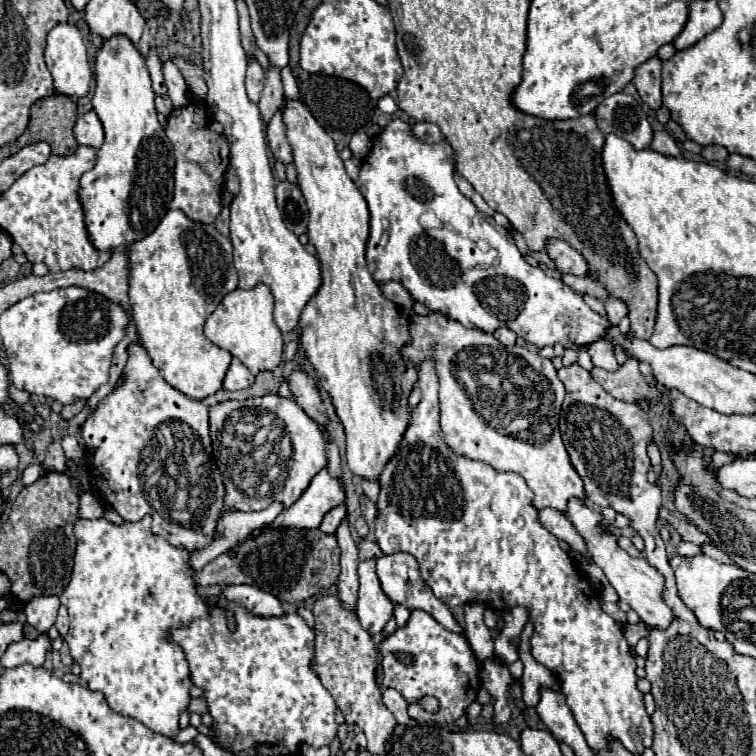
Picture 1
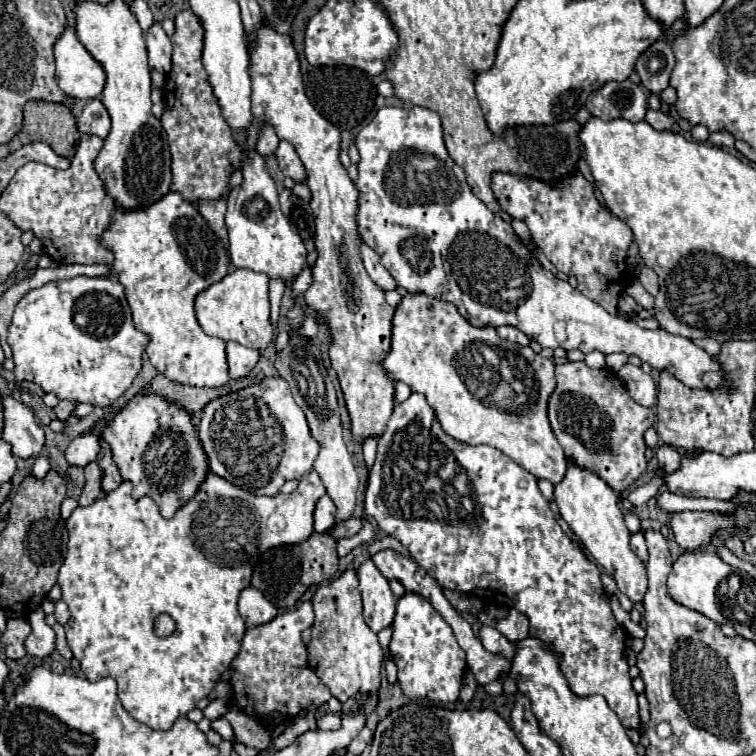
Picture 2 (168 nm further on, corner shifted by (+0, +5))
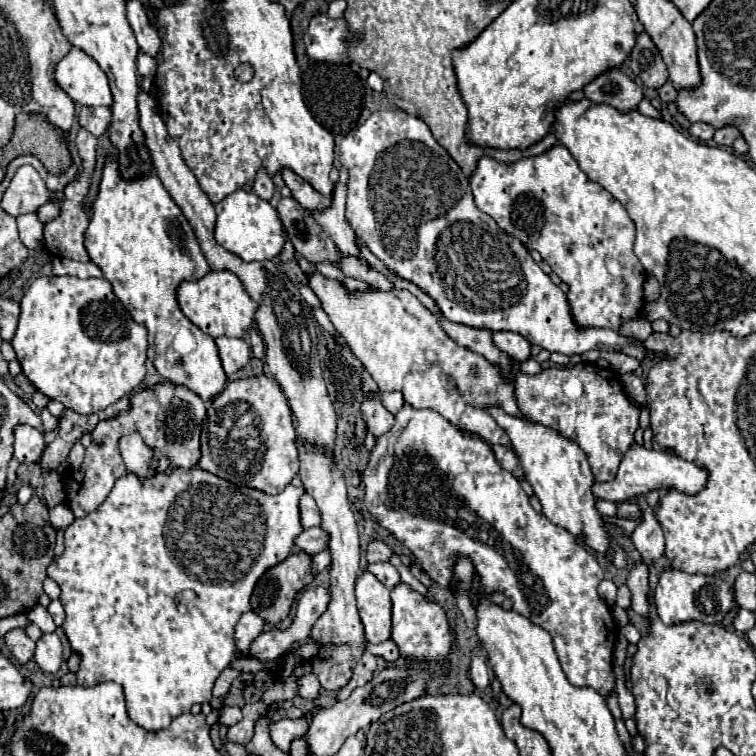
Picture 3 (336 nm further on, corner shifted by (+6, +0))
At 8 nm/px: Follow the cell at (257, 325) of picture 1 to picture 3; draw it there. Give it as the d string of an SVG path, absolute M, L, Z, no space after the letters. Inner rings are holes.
M211 270L199 280L183 280L177 286L177 302L181 312L211 338L219 338L223 334L229 338L243 338L245 330L253 324L257 310L257 304L249 298L241 280L229 270Z

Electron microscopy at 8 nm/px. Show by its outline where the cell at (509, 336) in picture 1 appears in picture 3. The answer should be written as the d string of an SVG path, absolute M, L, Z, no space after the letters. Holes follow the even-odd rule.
M495 332L493 340L495 340L497 348L501 348L513 360L529 360L531 358L531 344L517 332Z

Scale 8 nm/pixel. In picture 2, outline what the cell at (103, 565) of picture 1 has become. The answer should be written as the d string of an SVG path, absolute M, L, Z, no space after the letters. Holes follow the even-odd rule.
M311 471L309 475L305 475L299 481L299 487L285 495L285 493L277 493L275 497L257 497L251 495L235 485L231 485L229 481L217 477L215 473L209 473L205 483L199 487L197 495L183 505L177 515L173 519L163 519L159 515L159 507L155 505L153 499L143 497L143 499L133 499L131 497L131 483L121 483L115 491L111 491L105 499L95 501L89 507L77 507L71 517L67 519L67 531L69 531L69 549L65 555L65 561L59 569L59 587L63 591L63 601L69 605L71 611L71 619L65 625L65 633L67 633L67 643L73 651L73 657L81 663L81 671L85 673L85 677L89 681L99 681L103 677L113 677L117 681L117 695L119 701L123 705L123 709L135 717L139 723L157 729L157 731L167 731L173 727L173 723L181 717L185 717L199 699L207 697L209 691L215 687L217 679L221 677L221 673L229 667L229 663L233 661L233 657L239 653L241 649L241 639L245 633L245 623L237 611L237 599L241 589L245 589L251 581L251 571L253 571L253 563L257 559L257 551L267 551L271 547L279 547L279 545L293 545L293 543L301 543L305 541L311 533L313 533L313 511L315 511L315 503L325 495L325 487L323 481L319 479L317 471ZM167 613L173 617L173 621L177 623L177 631L167 637L167 639L159 639L153 631L153 621L157 615Z

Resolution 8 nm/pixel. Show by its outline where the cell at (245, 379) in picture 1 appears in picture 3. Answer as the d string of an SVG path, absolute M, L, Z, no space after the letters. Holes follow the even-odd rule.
M221 336L215 340L215 344L219 348L219 358L223 362L223 370L227 376L233 376L251 358L251 346L247 344L245 338Z

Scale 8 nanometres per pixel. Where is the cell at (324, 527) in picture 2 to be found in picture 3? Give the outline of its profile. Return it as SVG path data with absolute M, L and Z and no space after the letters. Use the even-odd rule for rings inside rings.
M305 492L299 500L299 514L301 514L301 526L303 528L311 528L311 526L319 526L321 522L321 514L319 508L315 504L315 500Z

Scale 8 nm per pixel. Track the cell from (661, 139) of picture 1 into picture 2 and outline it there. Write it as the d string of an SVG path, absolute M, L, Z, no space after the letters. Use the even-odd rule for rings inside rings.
M649 109L645 121L647 121L651 127L655 127L657 131L671 131L671 129L673 129L671 119L669 119L663 111L653 111L653 109Z

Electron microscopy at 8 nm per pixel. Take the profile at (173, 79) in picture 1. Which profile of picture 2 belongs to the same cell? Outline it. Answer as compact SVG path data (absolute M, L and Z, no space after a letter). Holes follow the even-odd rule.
M153 25L147 35L147 51L149 51L149 65L151 69L167 75L171 71L171 39L165 35L161 25Z

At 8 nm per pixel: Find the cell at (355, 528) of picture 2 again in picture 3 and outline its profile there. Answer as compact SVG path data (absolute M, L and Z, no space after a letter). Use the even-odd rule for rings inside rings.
M307 528L301 532L301 536L297 536L295 550L305 552L309 556L315 556L317 552L325 550L327 540L329 540L329 536L321 528Z

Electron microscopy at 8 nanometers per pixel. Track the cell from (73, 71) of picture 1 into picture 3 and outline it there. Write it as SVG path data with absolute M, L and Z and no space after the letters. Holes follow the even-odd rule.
M71 48L71 52L57 64L55 80L77 104L83 106L113 104L105 72L91 56L87 56L79 48Z

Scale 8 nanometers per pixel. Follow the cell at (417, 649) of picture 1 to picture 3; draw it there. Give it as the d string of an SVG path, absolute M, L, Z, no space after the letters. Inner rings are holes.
M395 584L391 590L391 600L393 600L393 630L391 638L397 642L401 656L405 658L419 658L419 660L439 660L449 654L451 646L451 630L447 624L445 610L413 590L409 584Z

